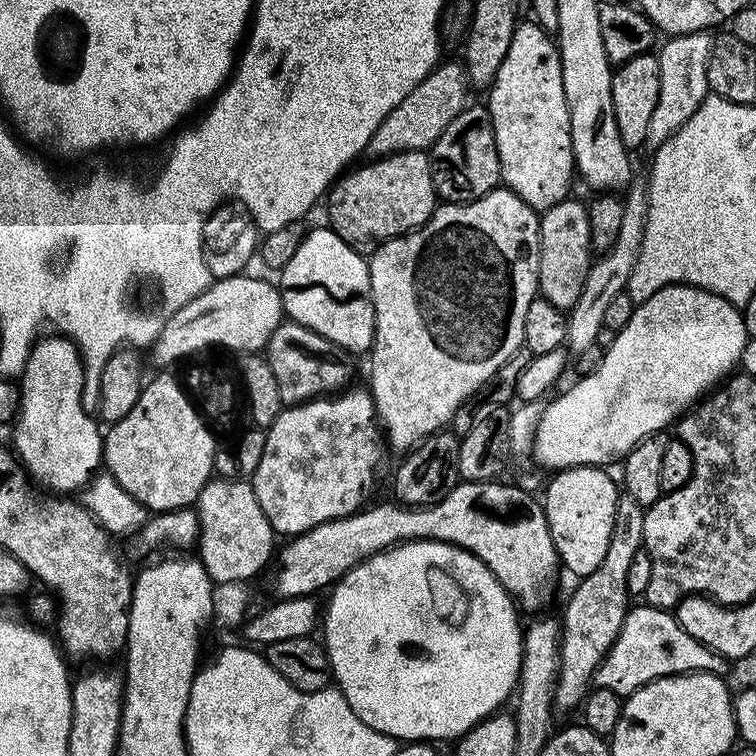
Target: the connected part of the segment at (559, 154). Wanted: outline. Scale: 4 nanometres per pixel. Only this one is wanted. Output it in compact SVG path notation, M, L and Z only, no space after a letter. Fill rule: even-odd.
M528 22L517 23L514 38L510 38L510 50L506 50L506 59L487 93L486 107L494 126L503 187L518 194L522 202L542 214L550 206L558 206L558 202L569 199L568 187L572 184L572 176L574 180L576 159L572 153L570 110L566 106L566 90L562 88L562 62L557 41L553 33L540 24L524 23Z

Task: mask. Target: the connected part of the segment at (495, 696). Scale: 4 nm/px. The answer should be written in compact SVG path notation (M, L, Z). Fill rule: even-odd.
M410 540L406 544L397 544L394 548L387 548L385 552L380 552L376 556L371 556L369 560L364 560L358 566L354 566L344 577L336 581L331 589L332 597L328 600L328 609L322 612L322 632L324 628L324 636L322 635L322 643L324 651L328 654L328 661L332 667L332 679L335 687L339 688L340 693L346 698L346 702L350 702L350 710L354 710L354 714L358 714L358 718L362 718L362 722L366 722L366 726L370 726L374 730L378 730L382 734L392 736L397 742L441 742L440 740L452 740L465 736L469 730L480 723L481 720L487 720L497 710L503 709L504 704L517 691L518 681L520 679L520 658L522 655L522 623L520 624L521 613L518 611L517 605L514 603L508 591L504 589L498 582L498 578L494 578L494 574L488 569L483 562L474 554L470 554L464 548L458 548L454 544L445 544L442 540Z

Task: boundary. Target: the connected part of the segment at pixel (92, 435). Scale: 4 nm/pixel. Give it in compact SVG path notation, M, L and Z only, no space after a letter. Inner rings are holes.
M45 335L33 344L32 353L28 356L22 373L24 388L22 384L18 405L20 437L17 438L16 444L14 443L14 455L37 485L45 484L40 486L56 494L76 494L97 475L101 467L104 458L104 436L102 428L100 432L99 426L88 417L91 415L84 406L84 361L80 359L80 351L67 336L51 335Z

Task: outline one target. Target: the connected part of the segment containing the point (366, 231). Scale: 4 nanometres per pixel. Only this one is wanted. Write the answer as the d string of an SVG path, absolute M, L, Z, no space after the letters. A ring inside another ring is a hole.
M427 151L399 152L368 163L372 164L345 171L326 193L327 223L342 242L361 254L371 254L395 236L405 236L422 227L438 207L432 161Z

